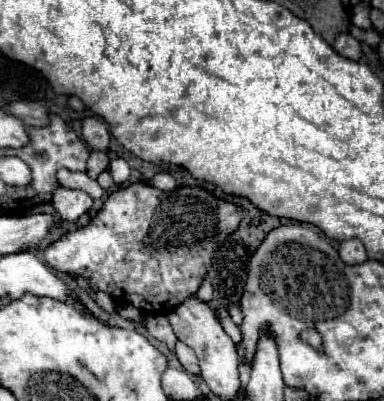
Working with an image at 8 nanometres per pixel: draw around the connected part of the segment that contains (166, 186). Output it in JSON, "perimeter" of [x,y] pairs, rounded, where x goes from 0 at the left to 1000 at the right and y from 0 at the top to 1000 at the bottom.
{"perimeter":[[[430,429],[404,434],[404,444],[393,449],[393,459],[398,459],[404,469],[424,474],[424,479],[445,479],[445,474],[456,474],[456,449],[451,449],[451,439],[440,439],[440,434],[430,434]]]}

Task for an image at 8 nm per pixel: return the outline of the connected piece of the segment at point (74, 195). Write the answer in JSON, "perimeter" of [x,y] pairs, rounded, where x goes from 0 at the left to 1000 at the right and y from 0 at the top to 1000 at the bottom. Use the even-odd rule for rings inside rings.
{"perimeter":[[[154,464],[138,479],[133,514],[159,534],[164,549],[195,554],[211,534],[221,534],[227,524],[237,524],[242,494],[227,479],[216,479],[216,474],[190,474],[190,469]]]}

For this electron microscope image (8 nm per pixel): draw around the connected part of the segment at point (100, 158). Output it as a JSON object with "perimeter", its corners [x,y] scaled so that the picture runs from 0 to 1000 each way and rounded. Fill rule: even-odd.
{"perimeter":[[[245,377],[227,404],[229,434],[240,446],[253,446],[258,434],[268,429],[284,411],[284,397],[276,382]]]}

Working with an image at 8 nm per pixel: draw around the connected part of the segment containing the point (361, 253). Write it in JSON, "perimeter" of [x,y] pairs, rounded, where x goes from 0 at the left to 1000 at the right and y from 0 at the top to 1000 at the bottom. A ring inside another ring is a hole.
{"perimeter":[[[914,594],[914,599],[898,599],[888,603],[883,613],[883,638],[898,658],[945,658],[956,653],[956,628],[951,628],[951,613],[940,599],[930,594]]]}

